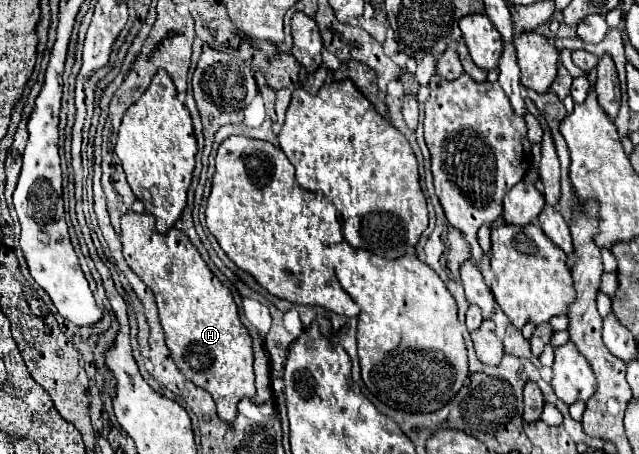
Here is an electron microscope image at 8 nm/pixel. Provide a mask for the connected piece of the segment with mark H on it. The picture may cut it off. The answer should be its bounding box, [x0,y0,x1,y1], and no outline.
[122,212,256,422]

